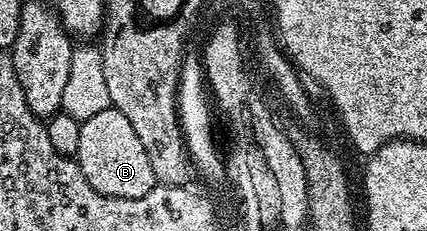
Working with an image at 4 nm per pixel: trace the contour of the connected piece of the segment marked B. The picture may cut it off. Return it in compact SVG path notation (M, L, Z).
M112 107L81 122L79 151L75 160L87 183L108 197L139 199L158 184L155 172L151 171L147 151L143 151L143 143L139 135L135 135L135 127L131 127L125 116Z

